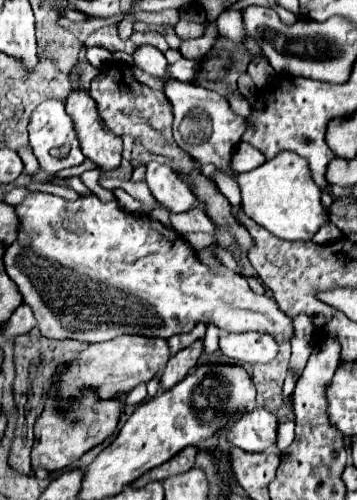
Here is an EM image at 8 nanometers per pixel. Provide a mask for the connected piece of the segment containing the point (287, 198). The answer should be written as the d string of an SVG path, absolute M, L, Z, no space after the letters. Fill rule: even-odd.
M280 153L258 169L236 175L236 179L244 213L280 239L310 241L324 223L330 223L328 211L320 203L320 189L310 177L308 163L296 157L296 153Z

